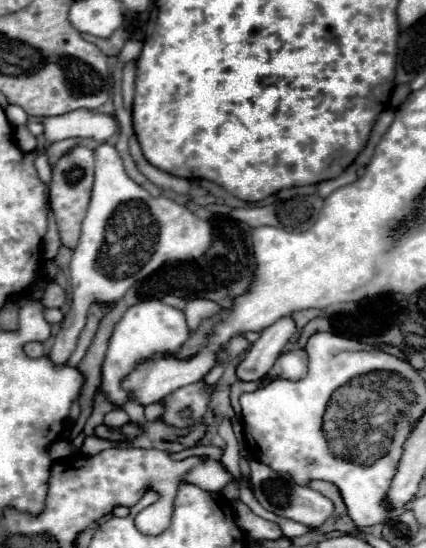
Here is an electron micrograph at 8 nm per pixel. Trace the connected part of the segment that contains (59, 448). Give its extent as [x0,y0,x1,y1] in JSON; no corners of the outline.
[49,440,73,460]

